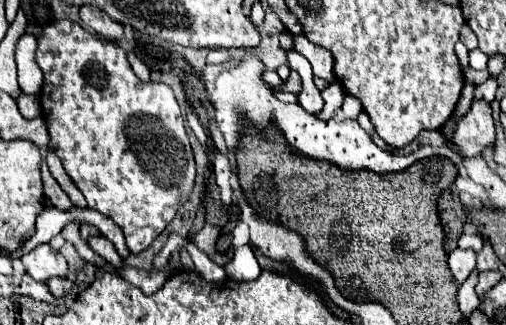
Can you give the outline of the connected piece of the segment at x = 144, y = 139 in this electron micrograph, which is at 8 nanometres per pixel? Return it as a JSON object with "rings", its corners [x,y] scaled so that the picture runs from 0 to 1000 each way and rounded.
{"rings":[[[115,62],[87,86],[75,117],[71,191],[87,222],[79,314],[99,406],[95,455],[115,468],[174,634],[217,665],[245,708],[257,775],[273,782],[289,769],[340,683],[352,634],[372,615],[387,542],[360,338],[340,271],[320,252],[281,252],[261,222],[249,160],[229,129],[198,123],[142,62]]]}

